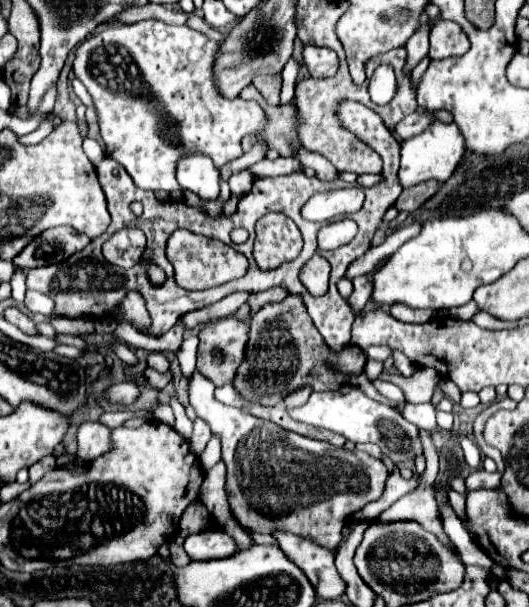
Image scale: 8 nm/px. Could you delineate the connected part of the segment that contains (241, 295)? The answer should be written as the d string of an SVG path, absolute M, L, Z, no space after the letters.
M236 292L236 294L230 294L226 298L222 298L220 302L212 304L212 306L206 306L202 310L196 310L196 312L190 312L186 316L182 316L186 328L194 328L198 324L206 324L214 318L222 318L222 316L228 316L232 312L236 312L246 300L248 300L248 292Z

